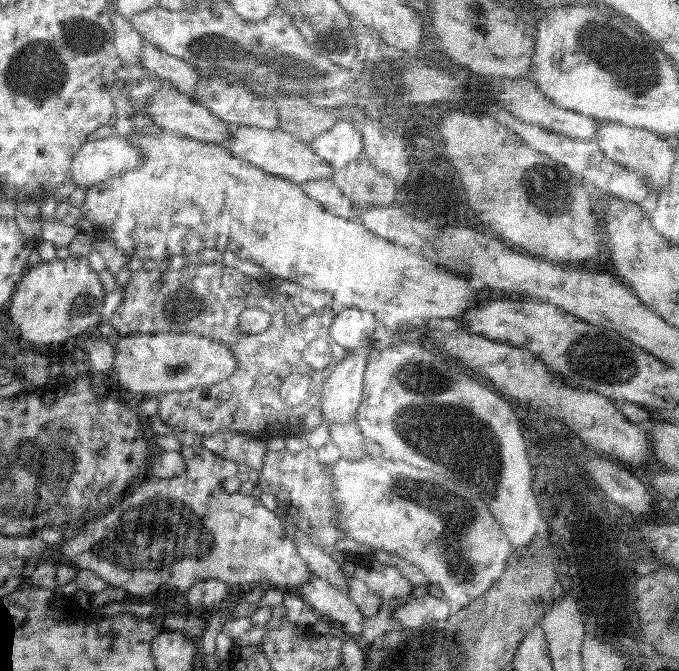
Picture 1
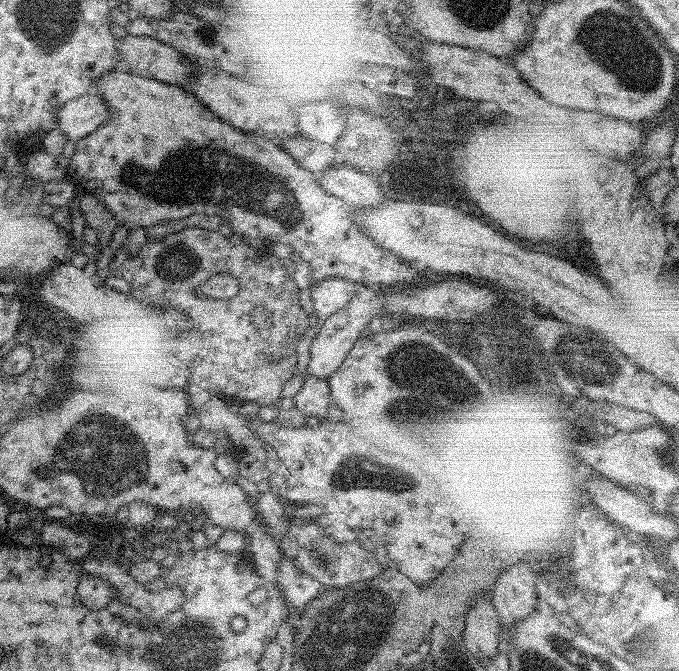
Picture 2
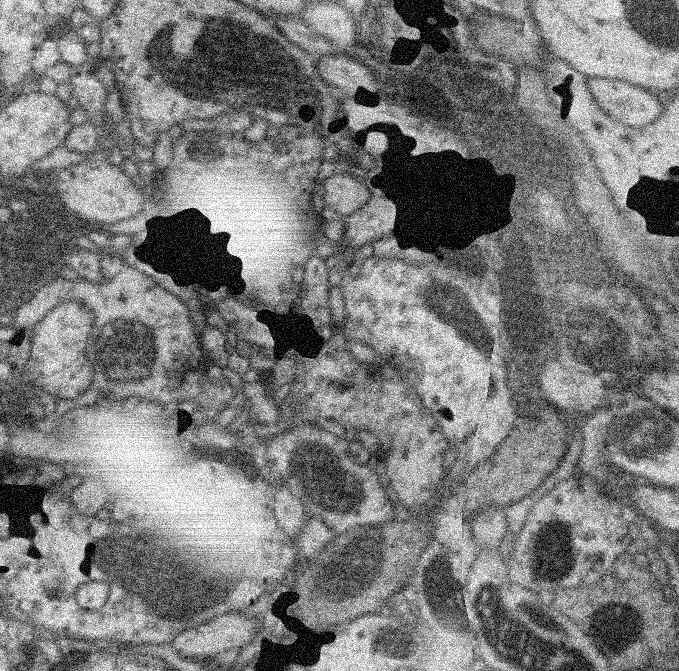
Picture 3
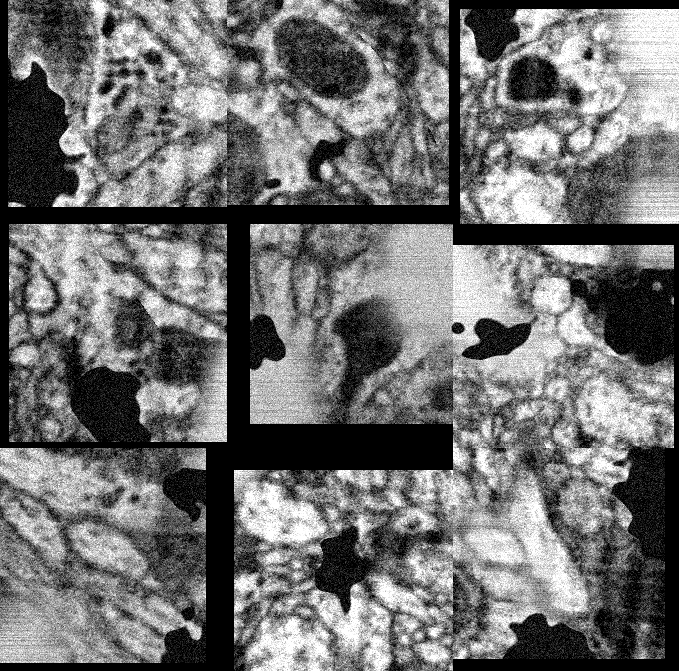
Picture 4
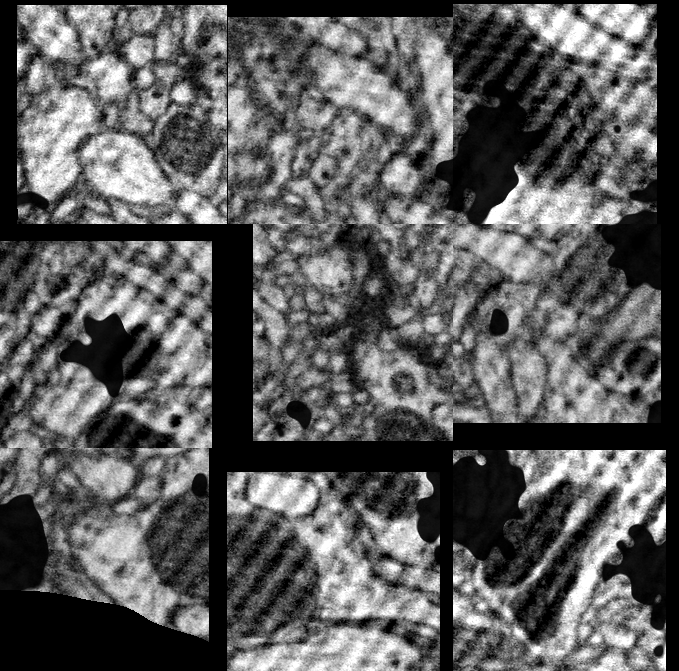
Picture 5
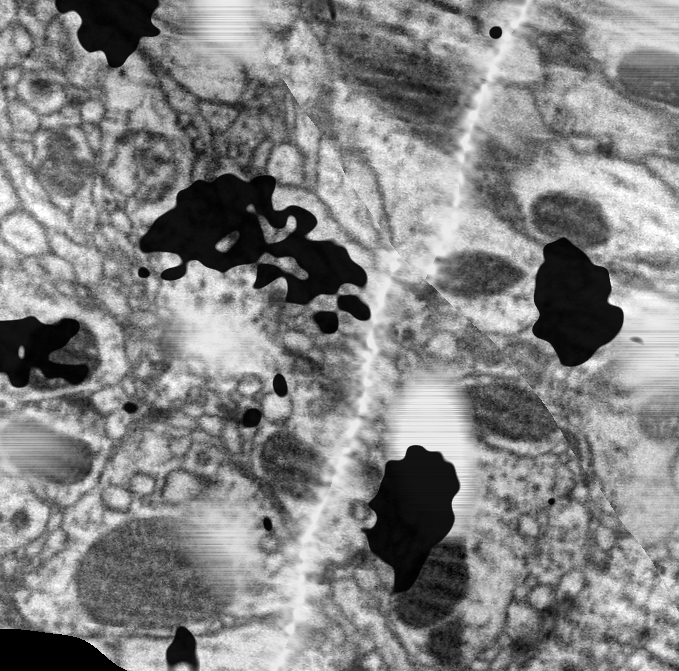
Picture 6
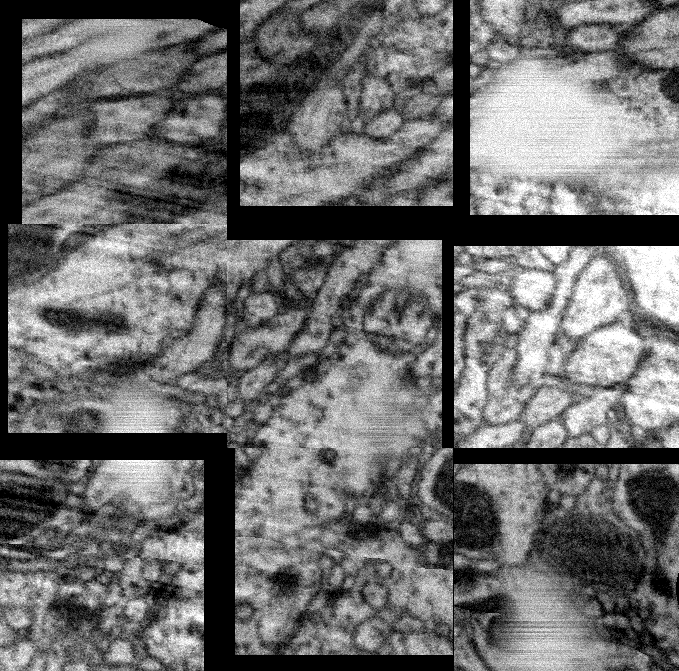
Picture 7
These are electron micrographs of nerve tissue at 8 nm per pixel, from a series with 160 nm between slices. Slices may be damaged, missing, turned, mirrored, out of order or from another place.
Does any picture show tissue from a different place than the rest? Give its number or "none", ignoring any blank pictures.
none

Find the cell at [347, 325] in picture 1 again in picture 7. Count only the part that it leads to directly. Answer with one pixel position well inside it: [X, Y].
[260, 309]

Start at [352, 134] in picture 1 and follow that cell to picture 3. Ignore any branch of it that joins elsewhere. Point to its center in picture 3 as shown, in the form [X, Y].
[338, 26]

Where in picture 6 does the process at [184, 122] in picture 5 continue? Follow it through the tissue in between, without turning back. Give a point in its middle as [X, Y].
[62, 161]

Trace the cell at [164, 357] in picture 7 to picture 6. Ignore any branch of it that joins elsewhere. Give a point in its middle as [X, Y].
[338, 186]

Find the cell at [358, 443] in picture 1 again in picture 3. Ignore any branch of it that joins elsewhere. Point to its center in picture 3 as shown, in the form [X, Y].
[314, 304]

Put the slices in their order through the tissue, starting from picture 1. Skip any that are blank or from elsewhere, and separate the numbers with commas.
1, 2, 3, 4, 5, 6, 7

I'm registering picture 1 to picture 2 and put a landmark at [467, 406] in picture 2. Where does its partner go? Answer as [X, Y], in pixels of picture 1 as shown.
[493, 416]

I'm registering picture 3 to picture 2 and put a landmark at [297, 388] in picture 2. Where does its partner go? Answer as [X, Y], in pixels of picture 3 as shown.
[302, 292]

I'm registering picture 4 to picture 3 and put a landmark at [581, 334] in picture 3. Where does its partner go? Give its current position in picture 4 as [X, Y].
[136, 118]

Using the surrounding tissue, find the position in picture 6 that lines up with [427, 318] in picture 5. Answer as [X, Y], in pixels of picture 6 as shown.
[295, 343]

